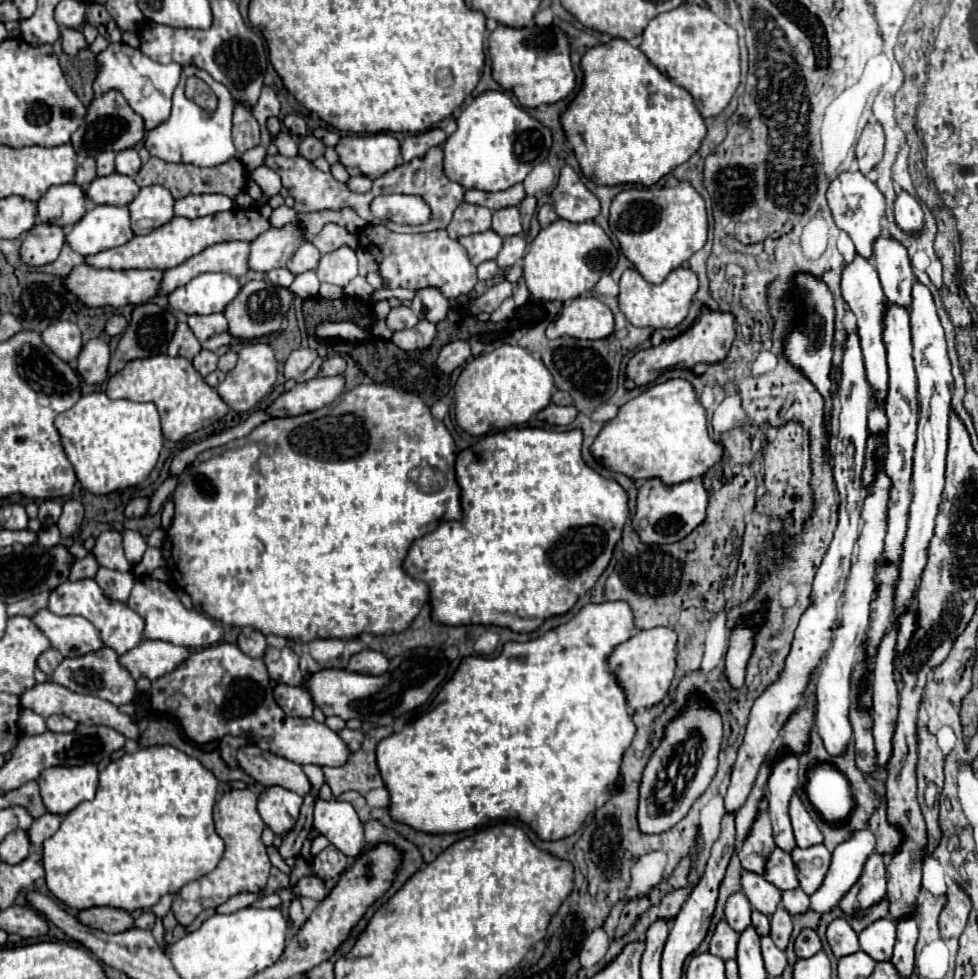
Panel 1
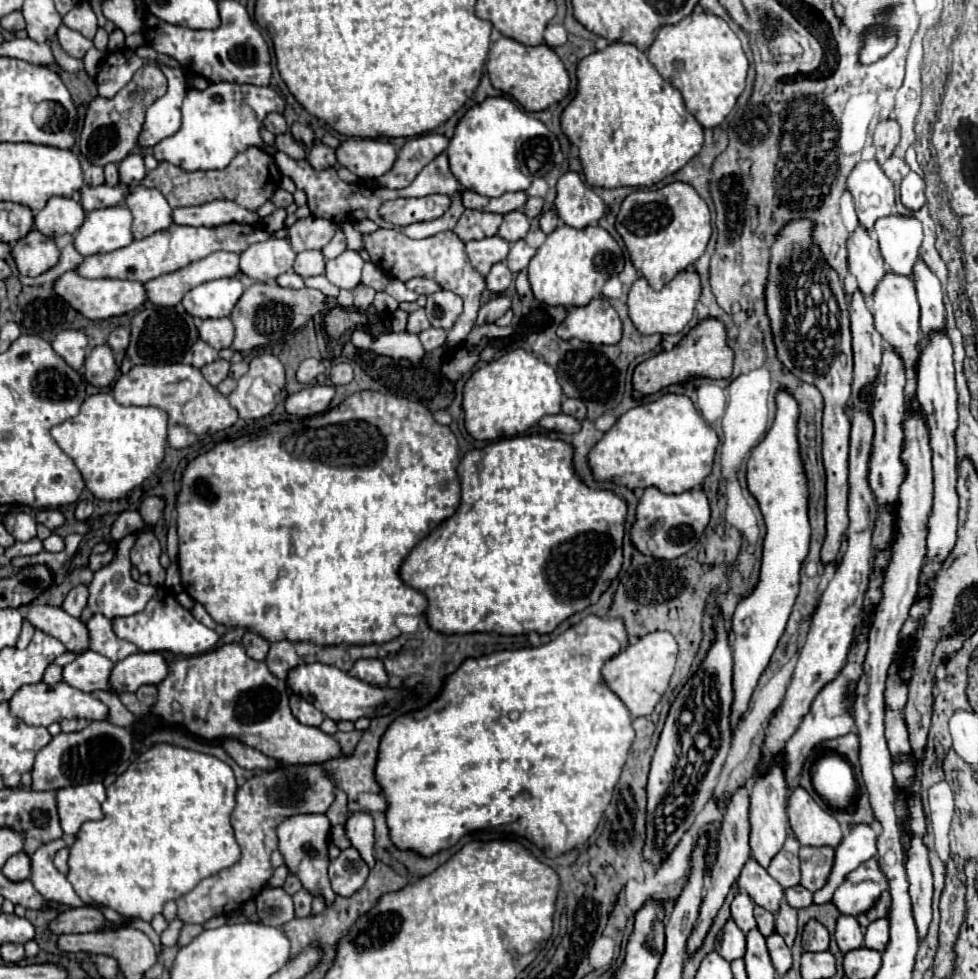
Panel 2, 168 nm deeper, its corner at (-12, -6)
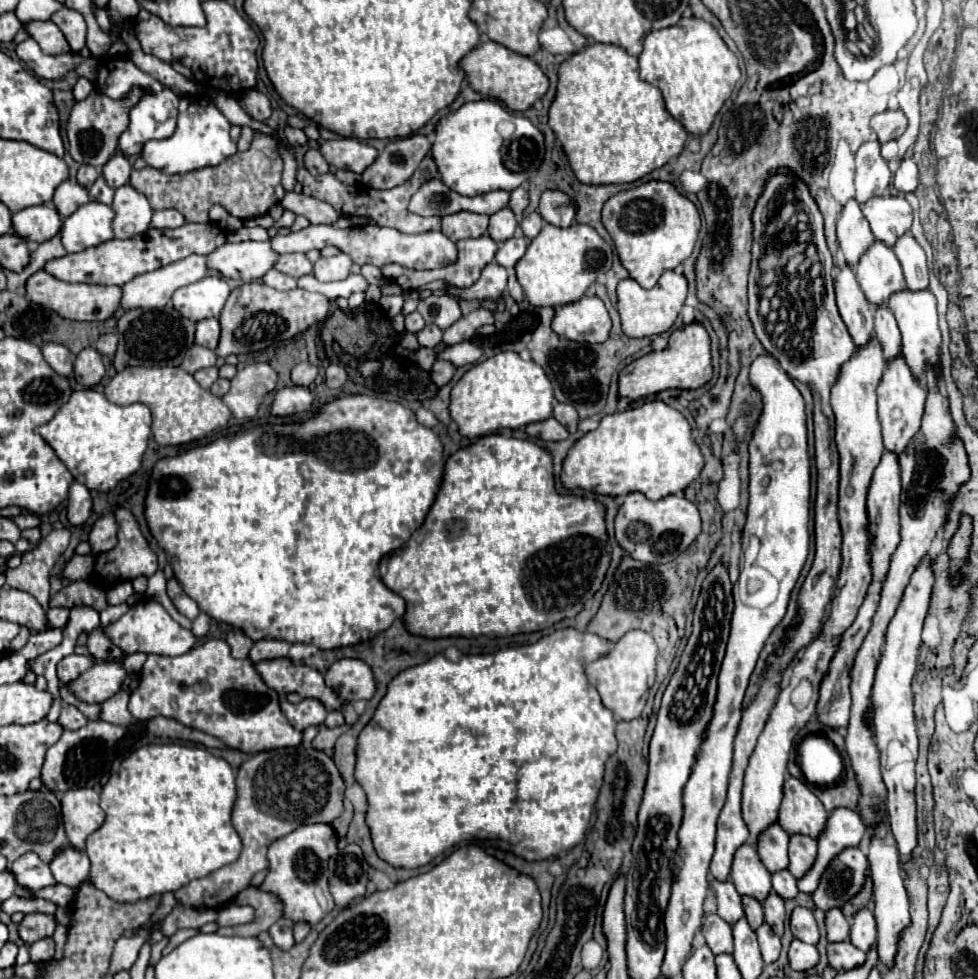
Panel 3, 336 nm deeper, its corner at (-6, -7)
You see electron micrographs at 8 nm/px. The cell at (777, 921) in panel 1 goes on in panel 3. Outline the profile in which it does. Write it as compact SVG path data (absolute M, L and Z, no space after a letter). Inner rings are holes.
M770 891L768 899L762 903L764 905L764 921L772 927L772 931L776 931L776 935L784 935L784 901Z

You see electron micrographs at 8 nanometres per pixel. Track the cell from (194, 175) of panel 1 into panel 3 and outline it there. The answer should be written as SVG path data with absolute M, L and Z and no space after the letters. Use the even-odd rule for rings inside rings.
M256 133L248 151L236 153L216 167L204 167L184 175L166 175L154 167L144 167L140 171L134 169L130 175L130 185L136 187L136 191L148 195L148 201L152 203L154 211L178 209L186 217L186 223L208 223L208 209L214 203L222 205L230 215L240 219L264 215L284 197L280 175L282 159L276 151L276 141L268 135Z

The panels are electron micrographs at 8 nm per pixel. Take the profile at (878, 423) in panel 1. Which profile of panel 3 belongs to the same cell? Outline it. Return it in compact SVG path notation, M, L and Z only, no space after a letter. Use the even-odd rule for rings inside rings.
M878 307L874 313L874 335L882 347L886 363L900 355L900 329L888 307Z

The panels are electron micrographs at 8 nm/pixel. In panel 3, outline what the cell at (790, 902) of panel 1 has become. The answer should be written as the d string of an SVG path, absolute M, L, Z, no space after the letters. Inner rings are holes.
M778 871L772 875L772 889L784 899L794 899L798 895L798 887L796 887L796 879L790 875L790 871Z

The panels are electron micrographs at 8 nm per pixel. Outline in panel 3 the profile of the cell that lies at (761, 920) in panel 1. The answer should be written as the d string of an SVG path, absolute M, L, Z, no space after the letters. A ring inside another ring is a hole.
M742 897L742 905L744 905L744 913L746 913L746 919L748 919L750 927L756 931L764 923L762 905L756 899L752 899L752 897Z

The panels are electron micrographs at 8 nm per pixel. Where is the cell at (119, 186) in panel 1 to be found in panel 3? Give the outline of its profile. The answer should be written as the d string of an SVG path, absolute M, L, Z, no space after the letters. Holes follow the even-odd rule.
M64 181L54 195L54 205L62 217L72 215L80 205L90 201L90 193L86 187L80 187L76 181Z

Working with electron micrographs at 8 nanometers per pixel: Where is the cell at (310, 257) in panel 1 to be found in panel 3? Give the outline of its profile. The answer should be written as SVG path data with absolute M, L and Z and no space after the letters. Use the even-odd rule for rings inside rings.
M286 253L286 255L280 255L280 259L278 259L274 269L278 269L280 273L286 273L286 275L298 279L302 275L312 273L314 265L306 259L304 253Z

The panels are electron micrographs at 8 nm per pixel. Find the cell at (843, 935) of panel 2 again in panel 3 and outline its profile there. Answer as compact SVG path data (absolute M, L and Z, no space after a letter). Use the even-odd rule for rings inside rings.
M832 909L826 913L826 931L830 943L840 943L850 939L850 925L840 909Z

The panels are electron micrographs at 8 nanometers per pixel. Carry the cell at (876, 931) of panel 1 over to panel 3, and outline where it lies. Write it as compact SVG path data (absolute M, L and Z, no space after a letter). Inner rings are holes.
M870 909L858 911L854 915L852 927L850 927L850 943L854 947L860 947L866 953L876 945L876 921Z

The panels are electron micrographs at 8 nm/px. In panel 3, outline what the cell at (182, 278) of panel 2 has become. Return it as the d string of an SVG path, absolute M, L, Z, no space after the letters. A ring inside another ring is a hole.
M190 255L186 259L180 259L180 263L170 263L168 267L160 267L156 271L150 271L148 275L138 275L136 279L124 283L122 307L160 309L172 299L176 289L196 283L206 275L208 275L206 257Z

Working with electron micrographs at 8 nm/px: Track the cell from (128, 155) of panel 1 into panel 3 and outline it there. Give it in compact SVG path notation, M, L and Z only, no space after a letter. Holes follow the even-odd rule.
M116 153L102 169L102 175L104 175L106 183L112 189L126 185L128 179L130 179L130 173L132 173L132 165L128 163L128 159L122 153Z

